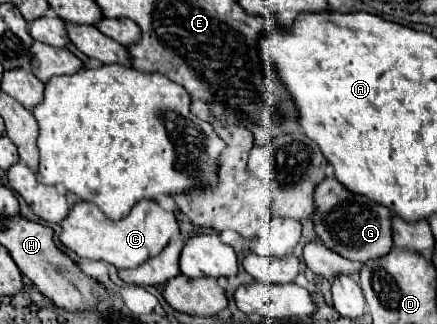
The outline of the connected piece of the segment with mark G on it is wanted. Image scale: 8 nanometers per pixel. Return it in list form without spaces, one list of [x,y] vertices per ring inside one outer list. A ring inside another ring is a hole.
[[[325,179],[323,183],[317,185],[315,189],[315,203],[317,211],[313,215],[315,223],[315,233],[323,241],[325,247],[331,251],[339,253],[341,257],[349,261],[359,261],[367,263],[371,259],[383,257],[391,251],[393,247],[393,237],[391,237],[391,211],[383,205],[377,205],[375,201],[355,195],[345,185],[339,185],[337,179]]]

